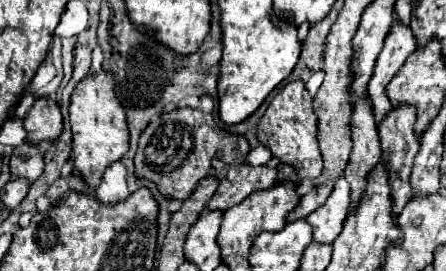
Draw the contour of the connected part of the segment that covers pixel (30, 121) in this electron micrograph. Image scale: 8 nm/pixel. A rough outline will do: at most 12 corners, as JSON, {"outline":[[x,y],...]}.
{"outline":[[37,98],[25,116],[29,142],[55,140],[63,130],[59,104]]}

